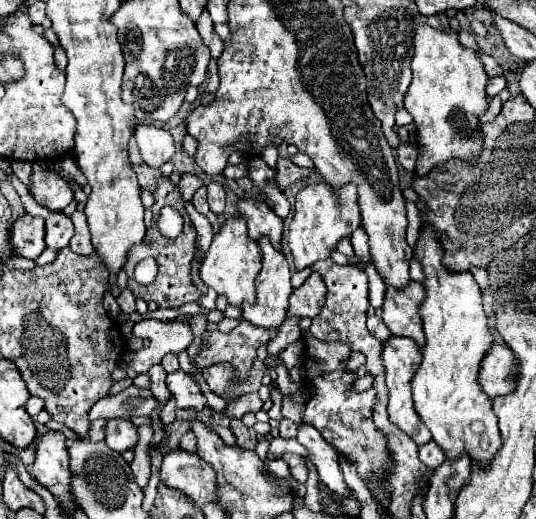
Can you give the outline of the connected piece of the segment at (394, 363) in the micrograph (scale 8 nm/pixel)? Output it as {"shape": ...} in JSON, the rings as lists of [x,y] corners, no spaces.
{"shape":[[[389,336],[389,340],[383,342],[383,350],[381,350],[381,358],[383,358],[383,366],[387,372],[387,388],[389,388],[389,420],[393,424],[397,424],[405,434],[409,434],[417,444],[425,444],[431,440],[431,432],[427,430],[427,426],[421,422],[419,414],[413,408],[413,400],[411,400],[411,374],[415,372],[415,366],[419,366],[419,346],[411,340],[411,338],[403,338],[403,336]]]}

